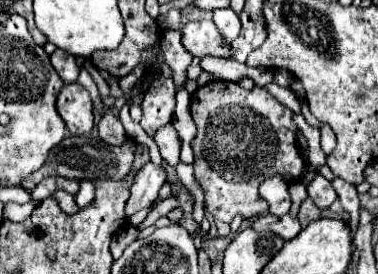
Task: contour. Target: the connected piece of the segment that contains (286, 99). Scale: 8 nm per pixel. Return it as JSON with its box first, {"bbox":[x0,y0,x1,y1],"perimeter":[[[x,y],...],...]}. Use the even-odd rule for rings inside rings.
{"bbox":[265,84,301,114],"perimeter":[[[271,84],[271,86],[265,86],[265,90],[269,90],[283,106],[291,108],[295,114],[301,114],[301,100],[295,96],[291,88],[281,88],[277,84]]]}

